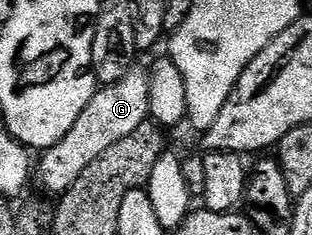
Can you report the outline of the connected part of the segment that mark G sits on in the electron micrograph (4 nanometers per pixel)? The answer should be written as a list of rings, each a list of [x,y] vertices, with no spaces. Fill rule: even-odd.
[[[131,69],[126,76],[115,83],[107,83],[99,86],[94,92],[92,101],[76,117],[76,125],[64,133],[64,137],[56,145],[52,145],[47,151],[41,152],[39,161],[36,163],[36,179],[42,182],[42,187],[46,191],[51,191],[54,197],[61,196],[69,191],[70,186],[100,157],[100,153],[105,153],[130,134],[136,133],[140,125],[144,125],[151,118],[149,107],[149,74],[145,70]]]

